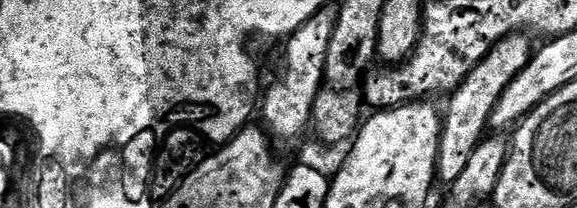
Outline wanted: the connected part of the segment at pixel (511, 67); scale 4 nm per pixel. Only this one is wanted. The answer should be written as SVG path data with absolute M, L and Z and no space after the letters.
M514 35L504 37L491 52L480 61L467 75L467 79L459 88L453 90L448 98L449 106L443 109L441 123L441 142L437 152L437 177L451 183L459 179L459 174L467 167L471 160L471 151L486 136L490 128L489 120L495 111L495 103L507 91L507 87L527 67L527 63L533 57L535 45L528 41L528 36Z

